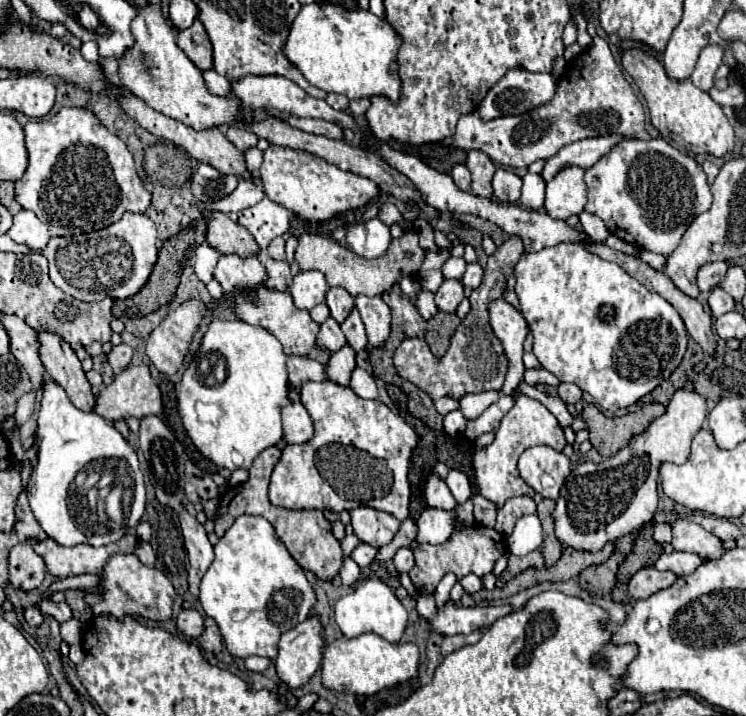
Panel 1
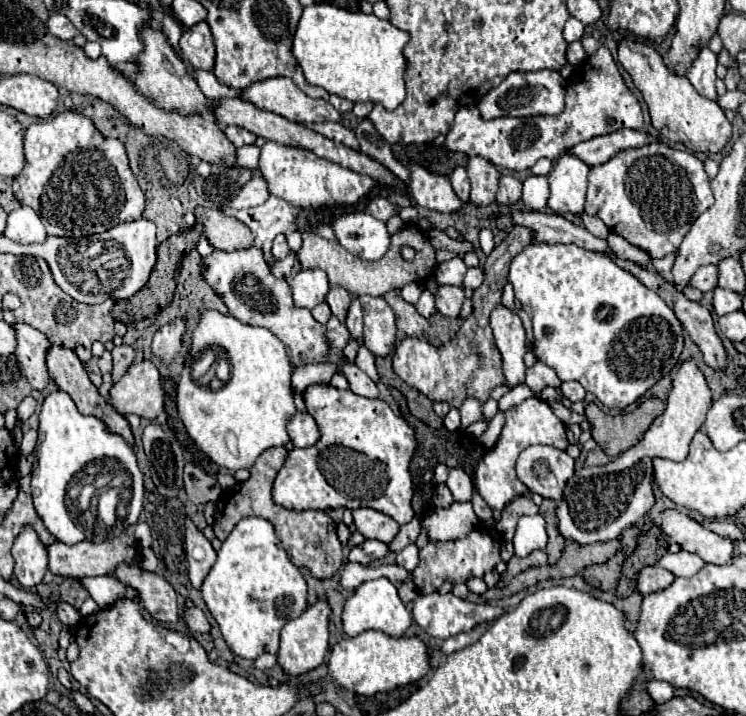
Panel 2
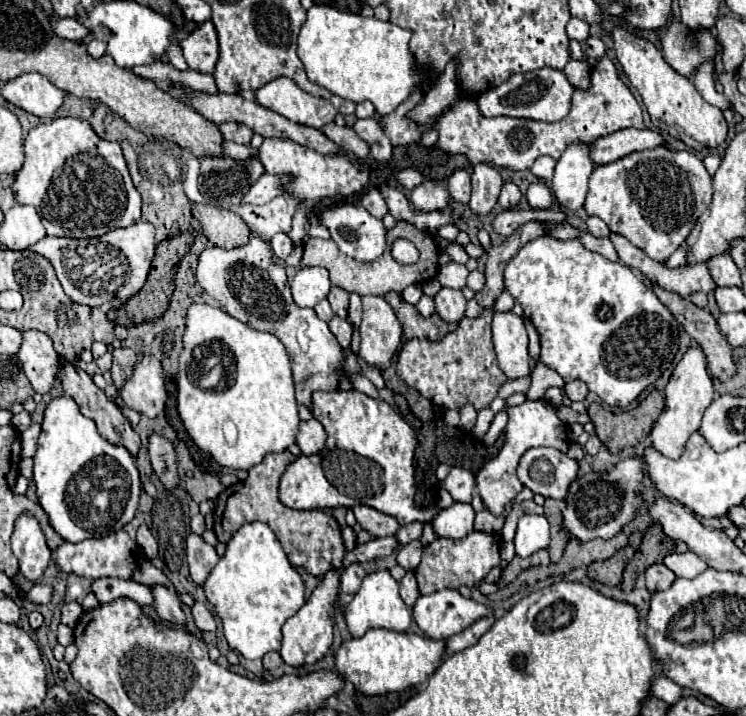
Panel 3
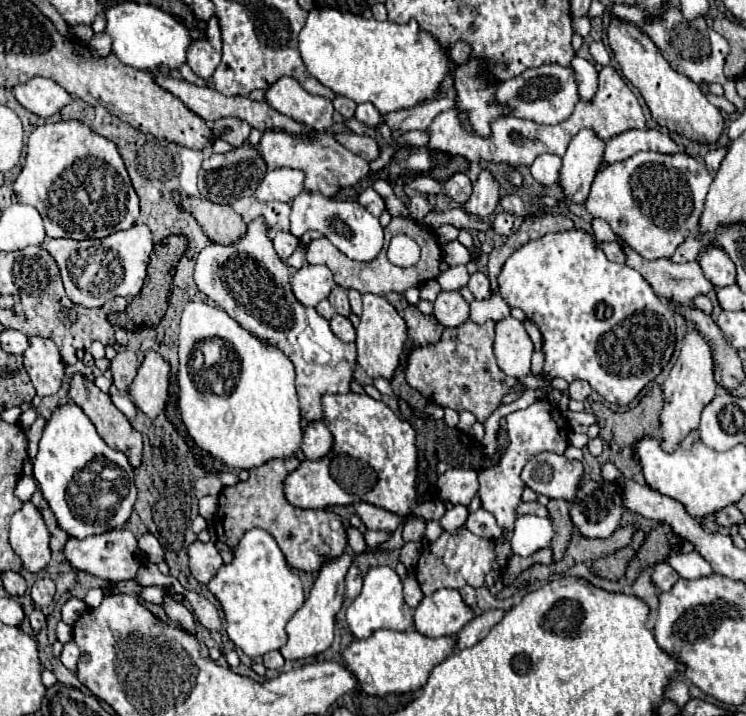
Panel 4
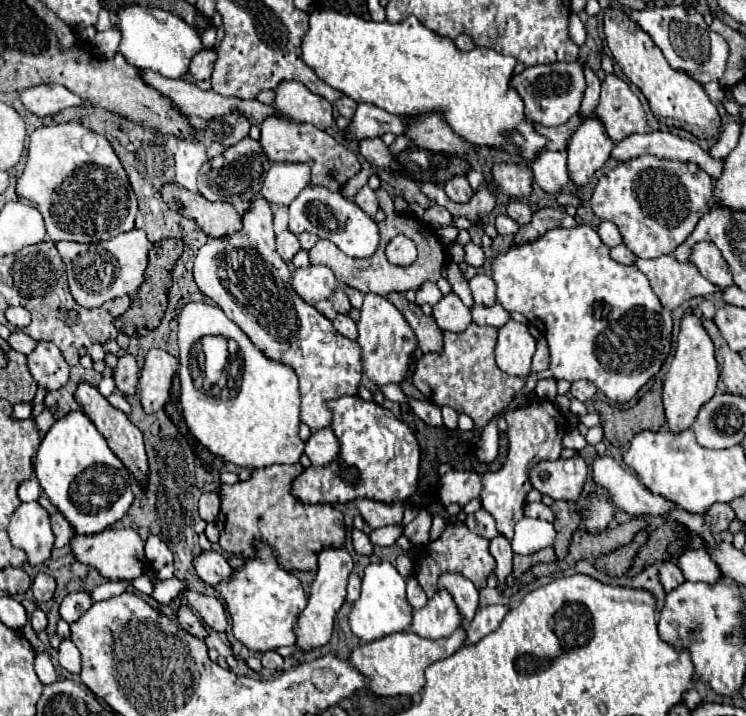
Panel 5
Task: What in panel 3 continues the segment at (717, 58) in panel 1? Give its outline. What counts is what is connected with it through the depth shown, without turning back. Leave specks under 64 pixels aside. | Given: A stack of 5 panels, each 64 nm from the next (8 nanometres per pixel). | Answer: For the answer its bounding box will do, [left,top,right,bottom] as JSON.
[692,60,728,110]

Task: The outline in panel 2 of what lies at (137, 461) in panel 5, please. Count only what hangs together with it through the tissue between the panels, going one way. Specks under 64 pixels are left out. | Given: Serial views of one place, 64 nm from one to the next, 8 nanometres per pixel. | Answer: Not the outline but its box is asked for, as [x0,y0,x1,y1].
[46,344,134,444]

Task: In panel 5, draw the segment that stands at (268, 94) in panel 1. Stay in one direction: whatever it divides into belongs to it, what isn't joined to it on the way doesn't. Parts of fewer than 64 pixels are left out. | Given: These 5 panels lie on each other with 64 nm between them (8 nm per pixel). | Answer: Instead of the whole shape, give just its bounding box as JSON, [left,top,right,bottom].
[274,80,334,130]

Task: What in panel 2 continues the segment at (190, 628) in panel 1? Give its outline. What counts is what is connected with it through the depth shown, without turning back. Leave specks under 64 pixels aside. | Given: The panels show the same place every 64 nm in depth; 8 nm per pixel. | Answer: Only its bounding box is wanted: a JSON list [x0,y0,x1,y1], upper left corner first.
[182,606,210,634]

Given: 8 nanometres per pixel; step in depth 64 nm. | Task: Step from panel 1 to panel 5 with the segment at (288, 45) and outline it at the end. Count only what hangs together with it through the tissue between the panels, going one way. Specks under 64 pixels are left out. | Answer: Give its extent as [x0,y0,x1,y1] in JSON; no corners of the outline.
[302,10,546,160]

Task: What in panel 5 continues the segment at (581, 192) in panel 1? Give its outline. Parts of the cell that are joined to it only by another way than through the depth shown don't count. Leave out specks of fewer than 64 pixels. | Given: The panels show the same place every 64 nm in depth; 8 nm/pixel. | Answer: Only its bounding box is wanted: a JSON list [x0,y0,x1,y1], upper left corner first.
[566,118,614,188]

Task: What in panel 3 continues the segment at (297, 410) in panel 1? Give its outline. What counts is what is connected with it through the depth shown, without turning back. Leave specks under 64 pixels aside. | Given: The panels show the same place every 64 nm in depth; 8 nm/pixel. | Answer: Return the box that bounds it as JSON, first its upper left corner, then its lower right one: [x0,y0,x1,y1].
[296,418,326,454]

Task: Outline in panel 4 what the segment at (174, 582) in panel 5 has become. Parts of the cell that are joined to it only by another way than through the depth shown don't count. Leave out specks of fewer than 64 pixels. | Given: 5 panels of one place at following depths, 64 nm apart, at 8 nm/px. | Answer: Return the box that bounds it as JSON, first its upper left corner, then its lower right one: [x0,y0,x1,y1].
[140,586,166,604]

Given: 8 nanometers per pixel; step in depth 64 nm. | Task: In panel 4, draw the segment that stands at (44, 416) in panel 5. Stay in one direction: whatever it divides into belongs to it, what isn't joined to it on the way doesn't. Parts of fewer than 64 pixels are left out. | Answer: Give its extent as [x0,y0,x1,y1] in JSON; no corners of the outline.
[26,418,46,460]

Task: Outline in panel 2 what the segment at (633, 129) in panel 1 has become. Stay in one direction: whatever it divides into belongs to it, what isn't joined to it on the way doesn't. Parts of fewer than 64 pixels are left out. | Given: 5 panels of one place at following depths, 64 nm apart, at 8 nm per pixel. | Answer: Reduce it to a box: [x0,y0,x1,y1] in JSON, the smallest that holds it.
[446,44,644,170]

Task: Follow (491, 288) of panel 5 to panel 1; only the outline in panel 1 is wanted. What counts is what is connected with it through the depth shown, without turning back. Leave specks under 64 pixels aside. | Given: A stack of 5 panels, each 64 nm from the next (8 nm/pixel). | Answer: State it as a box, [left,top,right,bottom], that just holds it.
[462,262,482,288]

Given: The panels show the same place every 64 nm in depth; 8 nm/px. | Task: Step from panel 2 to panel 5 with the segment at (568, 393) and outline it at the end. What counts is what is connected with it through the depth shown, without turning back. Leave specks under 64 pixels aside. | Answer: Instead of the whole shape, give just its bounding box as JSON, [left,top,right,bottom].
[570,380,596,402]

